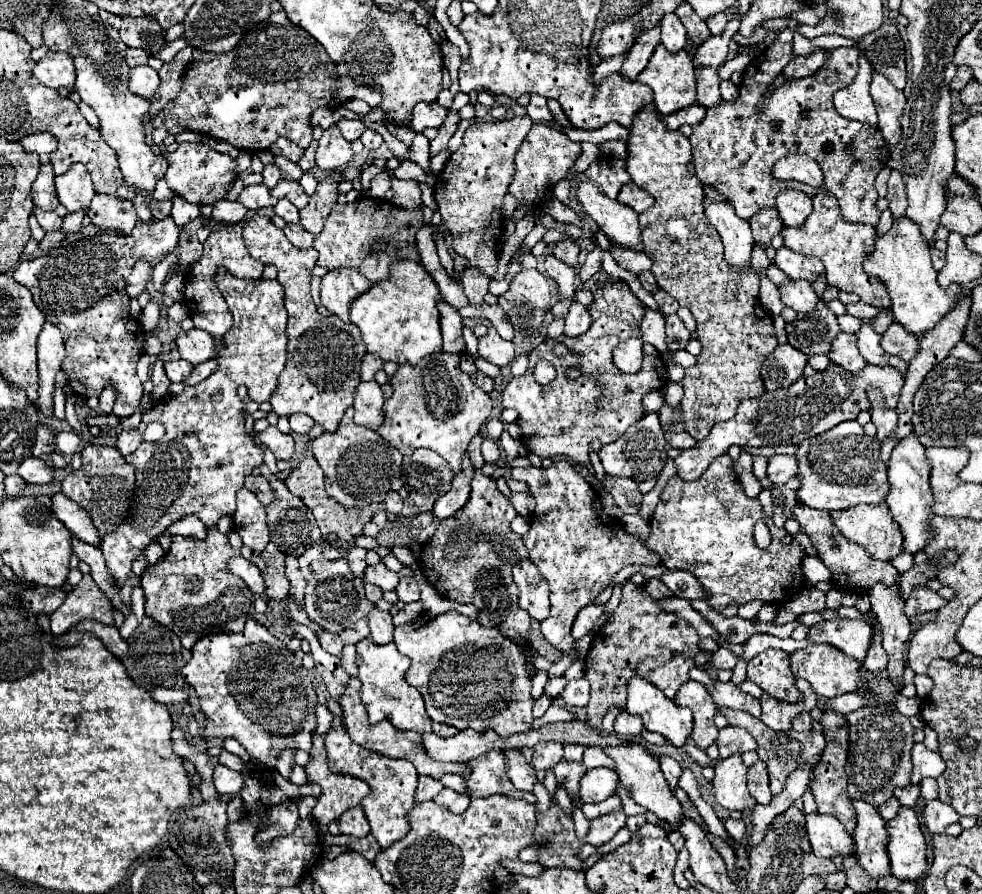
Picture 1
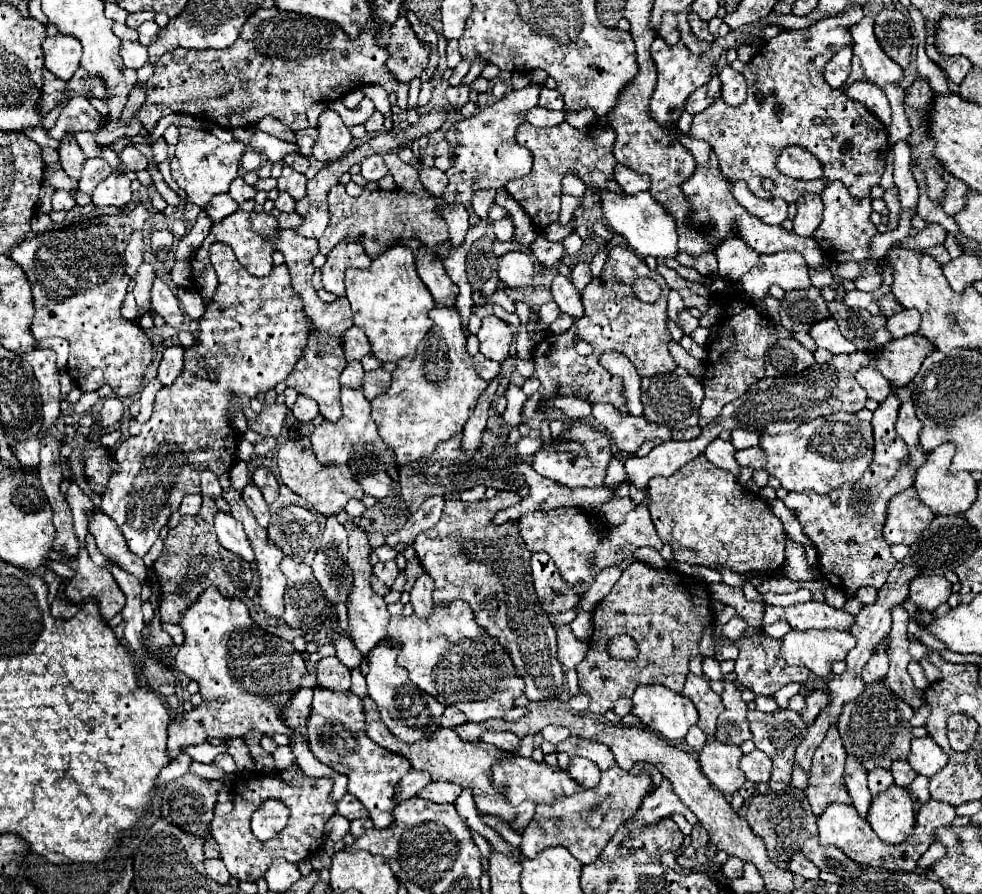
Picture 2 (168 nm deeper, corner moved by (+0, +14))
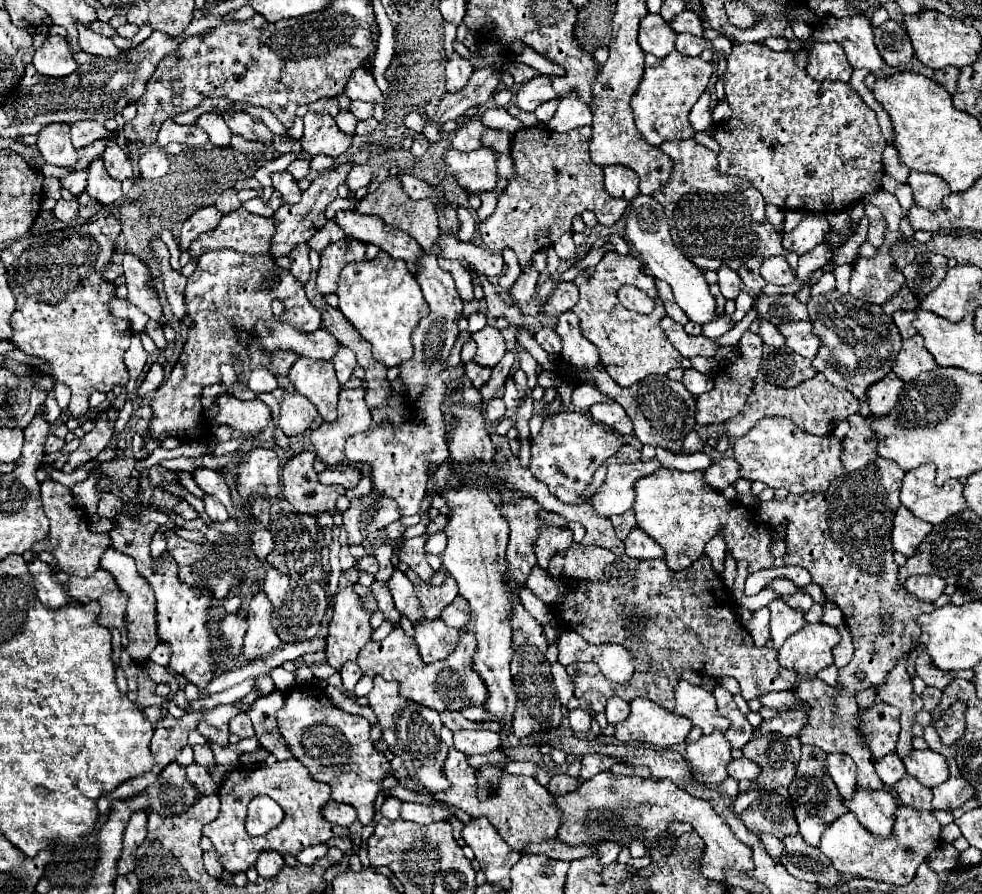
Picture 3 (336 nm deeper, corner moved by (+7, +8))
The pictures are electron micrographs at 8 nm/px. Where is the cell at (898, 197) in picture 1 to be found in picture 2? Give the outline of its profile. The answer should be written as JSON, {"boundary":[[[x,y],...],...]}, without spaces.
{"boundary":[[[890,187],[890,189],[886,189],[886,193],[884,193],[884,197],[882,197],[884,201],[886,201],[886,205],[888,205],[888,209],[890,209],[890,215],[888,215],[888,229],[896,229],[898,227],[898,219],[900,219],[900,213],[902,213],[902,209],[900,209],[900,197],[898,197],[898,187]]]}

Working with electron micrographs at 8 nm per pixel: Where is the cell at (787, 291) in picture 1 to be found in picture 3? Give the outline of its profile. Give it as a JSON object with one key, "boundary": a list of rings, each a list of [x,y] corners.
{"boundary":[[[767,257],[761,265],[761,277],[773,285],[789,285],[793,281],[791,267],[785,257]]]}

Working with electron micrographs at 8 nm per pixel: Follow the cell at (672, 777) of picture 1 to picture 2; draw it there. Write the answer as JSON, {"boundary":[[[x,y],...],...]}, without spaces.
{"boundary":[[[668,779],[662,781],[662,785],[650,793],[644,803],[642,809],[636,813],[636,817],[632,819],[632,829],[640,829],[640,825],[646,825],[648,821],[656,821],[660,817],[668,817],[672,813],[682,813],[686,820],[695,825],[698,819],[682,801],[680,797],[674,793],[672,783],[668,783]]]}

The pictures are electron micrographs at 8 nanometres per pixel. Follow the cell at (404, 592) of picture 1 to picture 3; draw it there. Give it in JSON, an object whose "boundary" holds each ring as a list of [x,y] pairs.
{"boundary":[[[441,619],[421,623],[415,627],[415,643],[425,663],[435,663],[451,655],[459,643],[459,629],[447,627]]]}

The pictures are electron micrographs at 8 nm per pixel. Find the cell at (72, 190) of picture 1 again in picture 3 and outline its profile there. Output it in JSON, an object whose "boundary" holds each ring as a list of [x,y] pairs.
{"boundary":[[[65,123],[45,125],[37,133],[37,137],[39,137],[37,139],[37,149],[47,163],[73,169],[73,165],[77,161],[77,151],[71,145],[69,125],[65,125]]]}

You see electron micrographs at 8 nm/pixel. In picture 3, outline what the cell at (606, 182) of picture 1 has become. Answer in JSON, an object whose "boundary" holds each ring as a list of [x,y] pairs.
{"boundary":[[[591,125],[577,127],[569,133],[557,133],[549,127],[527,127],[515,133],[511,147],[515,175],[499,195],[493,215],[479,223],[481,239],[489,249],[495,253],[513,249],[525,271],[537,251],[549,249],[571,229],[571,219],[575,215],[593,211],[605,227],[615,225],[623,217],[629,203],[605,191],[603,169],[589,159],[589,139]]]}

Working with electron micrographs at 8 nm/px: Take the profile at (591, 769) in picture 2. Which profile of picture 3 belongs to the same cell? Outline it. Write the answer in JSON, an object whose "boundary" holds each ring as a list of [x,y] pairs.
{"boundary":[[[557,773],[557,775],[551,777],[551,781],[549,781],[549,785],[547,785],[547,791],[549,791],[551,795],[563,795],[563,793],[575,791],[577,785],[579,785],[579,783],[577,783],[575,777],[569,777],[569,775],[565,775],[565,773]]]}

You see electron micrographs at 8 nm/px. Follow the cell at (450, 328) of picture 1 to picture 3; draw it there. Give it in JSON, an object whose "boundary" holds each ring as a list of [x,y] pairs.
{"boundary":[[[355,209],[337,211],[335,221],[345,231],[345,235],[349,235],[351,239],[377,245],[385,253],[393,255],[393,259],[403,259],[409,271],[415,273],[417,255],[421,255],[421,247],[407,233],[385,225],[383,219],[377,215],[363,215]]]}

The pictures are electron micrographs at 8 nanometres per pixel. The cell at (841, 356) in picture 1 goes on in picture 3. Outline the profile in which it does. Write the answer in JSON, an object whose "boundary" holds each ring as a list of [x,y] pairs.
{"boundary":[[[789,321],[789,323],[781,323],[777,329],[785,337],[785,345],[789,349],[793,349],[795,353],[799,353],[807,359],[813,359],[819,343],[817,343],[817,339],[813,339],[809,321]]]}

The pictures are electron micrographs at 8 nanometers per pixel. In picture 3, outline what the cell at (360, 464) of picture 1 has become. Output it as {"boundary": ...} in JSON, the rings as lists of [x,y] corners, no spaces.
{"boundary":[[[365,387],[341,389],[339,417],[333,423],[323,423],[311,431],[315,453],[325,465],[337,467],[343,463],[343,443],[347,437],[365,431],[371,425],[371,413],[365,405]]]}

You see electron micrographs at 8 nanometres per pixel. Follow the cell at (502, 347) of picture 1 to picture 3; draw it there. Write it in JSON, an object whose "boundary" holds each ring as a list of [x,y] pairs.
{"boundary":[[[487,325],[481,331],[473,333],[473,341],[477,343],[475,363],[483,365],[483,367],[495,367],[501,361],[505,349],[507,349],[499,329],[495,329],[491,325]]]}

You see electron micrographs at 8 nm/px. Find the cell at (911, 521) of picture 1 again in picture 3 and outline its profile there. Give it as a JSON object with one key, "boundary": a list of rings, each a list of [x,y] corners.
{"boundary":[[[893,371],[887,373],[885,379],[867,387],[867,401],[869,401],[871,411],[875,415],[889,415],[901,387],[903,387],[903,381]]]}

